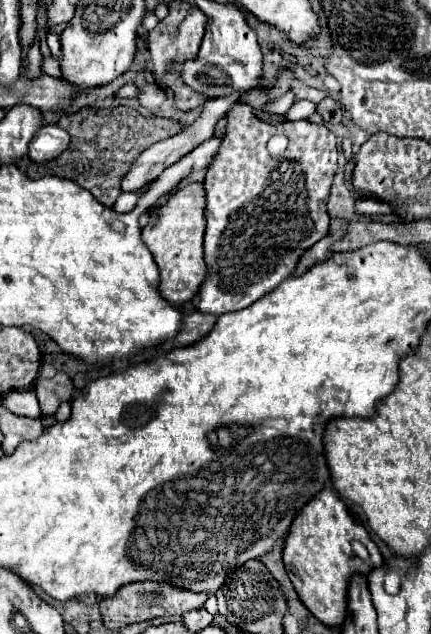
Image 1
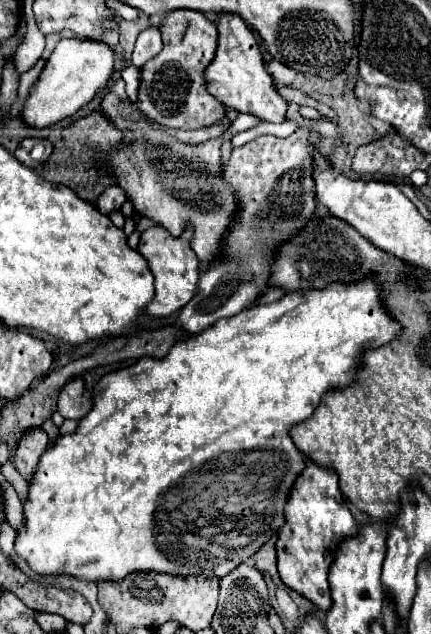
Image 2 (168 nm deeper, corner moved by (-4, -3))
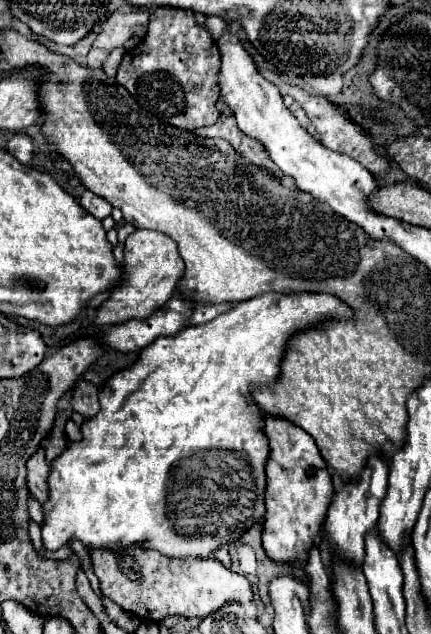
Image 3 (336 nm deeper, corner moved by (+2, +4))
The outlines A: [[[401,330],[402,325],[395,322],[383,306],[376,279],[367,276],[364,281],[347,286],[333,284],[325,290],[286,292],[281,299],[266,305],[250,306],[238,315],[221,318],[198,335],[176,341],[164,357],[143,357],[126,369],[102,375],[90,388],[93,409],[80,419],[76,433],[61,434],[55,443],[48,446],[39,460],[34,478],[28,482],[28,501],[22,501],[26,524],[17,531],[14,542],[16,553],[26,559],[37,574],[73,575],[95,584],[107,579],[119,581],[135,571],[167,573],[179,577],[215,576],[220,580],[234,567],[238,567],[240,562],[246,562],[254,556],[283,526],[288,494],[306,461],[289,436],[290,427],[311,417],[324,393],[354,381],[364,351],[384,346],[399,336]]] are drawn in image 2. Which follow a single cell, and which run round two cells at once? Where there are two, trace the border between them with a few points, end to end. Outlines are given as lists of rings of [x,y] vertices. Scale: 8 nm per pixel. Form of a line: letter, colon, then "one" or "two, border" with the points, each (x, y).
A: one

